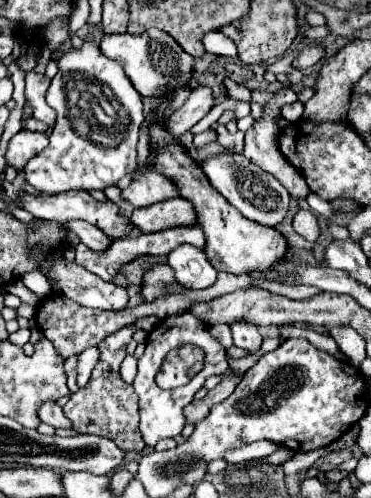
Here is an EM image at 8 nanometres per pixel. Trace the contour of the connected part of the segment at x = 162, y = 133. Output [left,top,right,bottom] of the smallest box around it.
[148,93,288,273]

